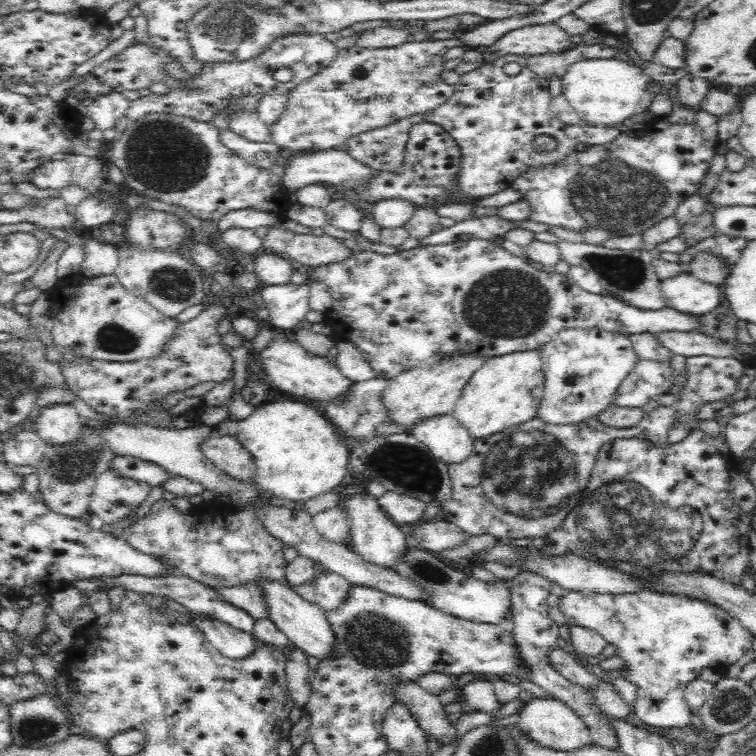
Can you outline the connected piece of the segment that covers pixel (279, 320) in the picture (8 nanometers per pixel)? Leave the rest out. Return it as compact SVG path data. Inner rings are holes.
M309 281L303 285L288 284L265 285L260 287L265 308L270 312L269 326L285 333L298 326L309 307Z

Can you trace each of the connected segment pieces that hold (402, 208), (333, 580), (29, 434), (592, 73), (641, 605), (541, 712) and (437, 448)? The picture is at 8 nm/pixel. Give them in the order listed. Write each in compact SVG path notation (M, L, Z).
M387 199L371 206L370 217L382 229L405 227L414 216L416 205L406 200Z
M324 571L314 579L316 605L324 612L338 608L352 586L338 573Z
M36 431L16 432L4 443L4 458L14 466L37 467L48 446L41 440Z
M614 58L584 59L568 67L562 76L562 93L578 117L597 127L622 123L636 114L638 104L648 94L649 77L639 67Z
M640 589L635 593L615 594L592 593L588 591L568 591L559 598L559 609L569 626L588 628L604 638L609 645L618 649L618 655L626 664L623 675L637 687L636 715L642 722L658 728L680 728L689 726L691 710L687 706L683 692L686 686L699 678L699 673L717 666L734 665L747 651L751 650L755 637L742 626L740 620L728 614L728 611L706 601L671 595L658 591Z
M534 698L524 704L520 721L515 724L532 742L558 751L575 751L592 743L587 724L565 703L554 698Z
M451 414L428 416L414 424L408 433L427 447L434 458L444 461L447 465L460 464L460 461L466 460L472 454L475 444L475 440L470 437L466 427L462 426Z

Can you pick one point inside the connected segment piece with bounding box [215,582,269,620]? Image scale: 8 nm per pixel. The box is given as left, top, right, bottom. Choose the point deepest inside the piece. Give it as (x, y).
(249, 597)

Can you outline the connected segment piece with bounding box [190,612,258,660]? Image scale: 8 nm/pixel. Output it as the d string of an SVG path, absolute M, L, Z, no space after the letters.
M190 612L190 621L225 658L244 659L258 646L252 633L240 631L218 620L201 618Z

